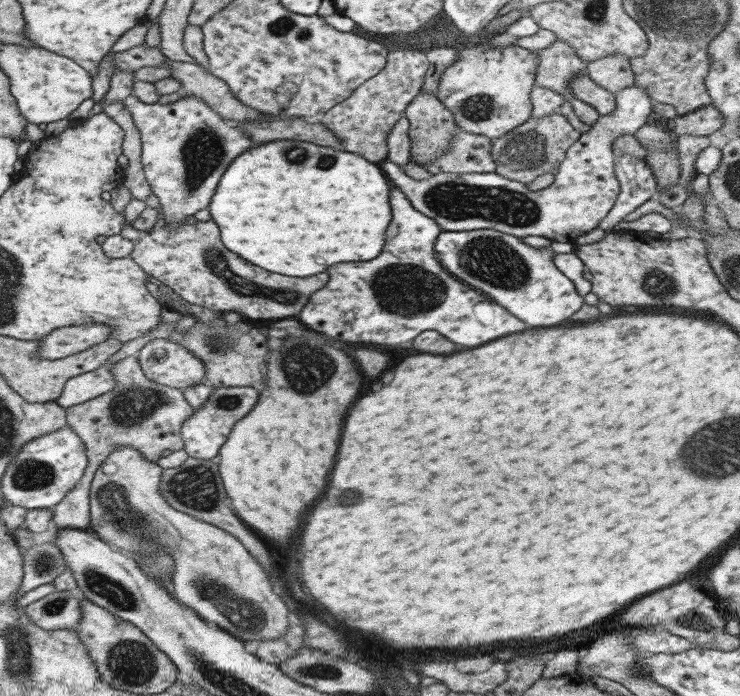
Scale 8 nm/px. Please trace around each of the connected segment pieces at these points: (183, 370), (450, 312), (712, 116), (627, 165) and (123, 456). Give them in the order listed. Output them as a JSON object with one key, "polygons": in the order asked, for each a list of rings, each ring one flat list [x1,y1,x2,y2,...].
{"polygons":[[[155,338,139,349,135,356,142,373,165,388,181,389,205,382,203,363,176,342]],[[392,185,389,186,389,206,393,218,385,230,387,236,381,254,367,262,337,264,333,268,327,268,329,280,325,288,313,292,313,296,307,300,303,310,297,314,299,322,306,324,310,330,329,336,337,342,343,340,343,342,359,342,371,346,375,344,395,346,413,340,421,330,435,330,453,344,473,348,489,340,495,340,499,336,527,328,525,322,511,316,505,308,489,302,487,296,482,296,473,287,462,283,443,270,433,255,433,244,441,232,436,221,413,209,401,190]],[[711,104,696,108,690,113,679,117,672,122,678,134,691,134,691,136,709,136,721,128,723,115]],[[627,153,613,157,613,172,619,183,619,194,607,215,594,226,597,230,613,230,623,217,633,212,641,203,654,198,657,191,653,173,646,161]],[[118,446,111,450,90,480,87,499,90,505,88,530,99,540,107,540,109,544,115,544,117,548,129,550,137,556,161,552,161,548,157,550,155,543,163,546,173,558,170,578,174,598,191,607,206,623,211,622,241,642,259,642,277,639,283,635,287,628,287,608,281,602,281,598,273,594,267,574,231,533,213,523,209,524,171,508,157,492,163,472,155,462,148,462,131,446]]]}

